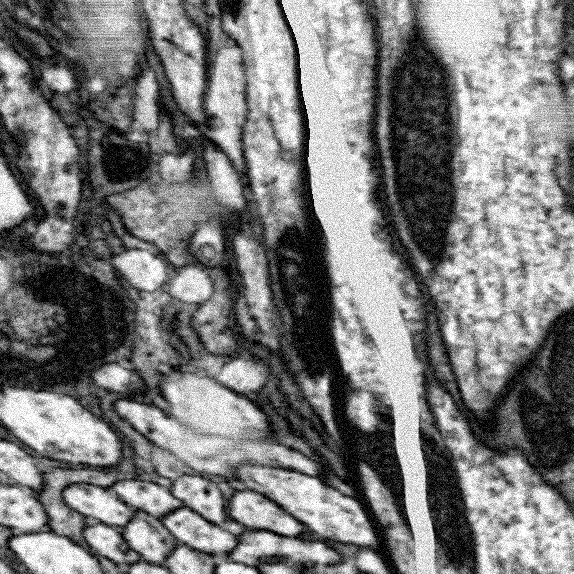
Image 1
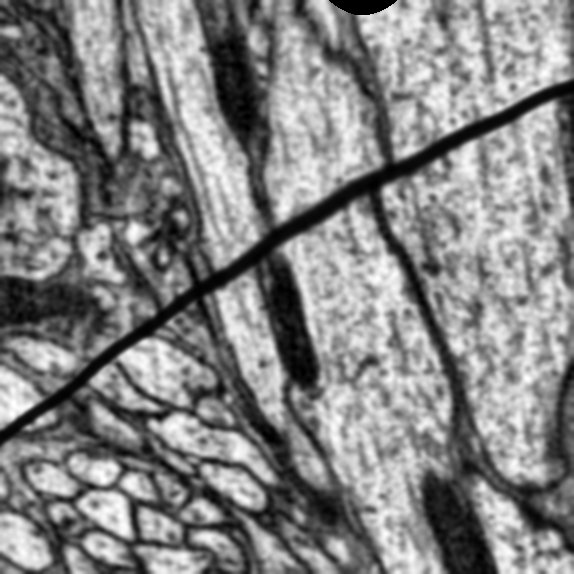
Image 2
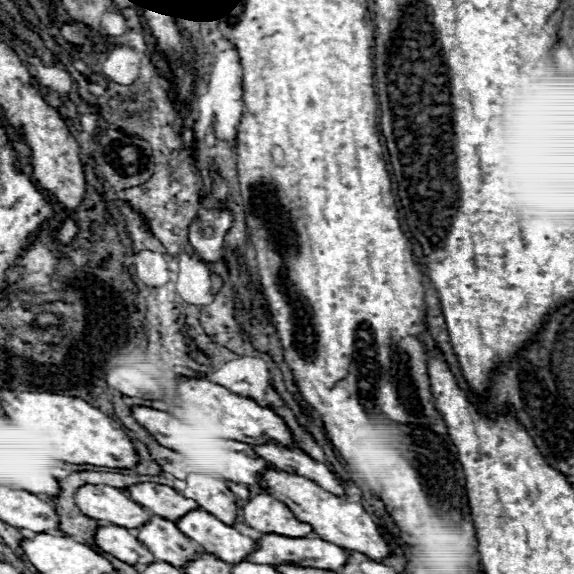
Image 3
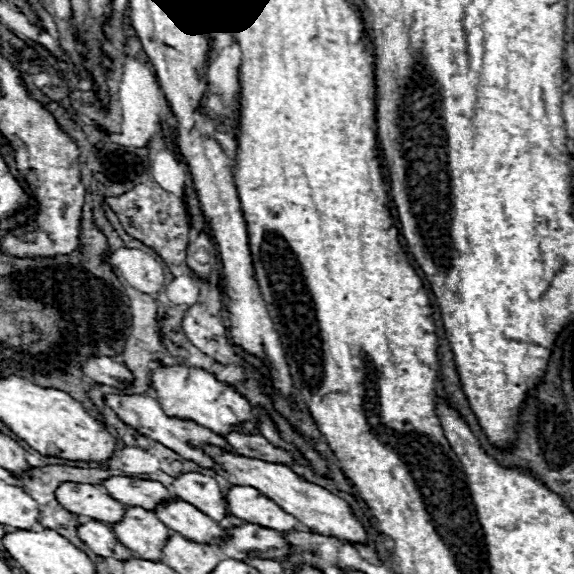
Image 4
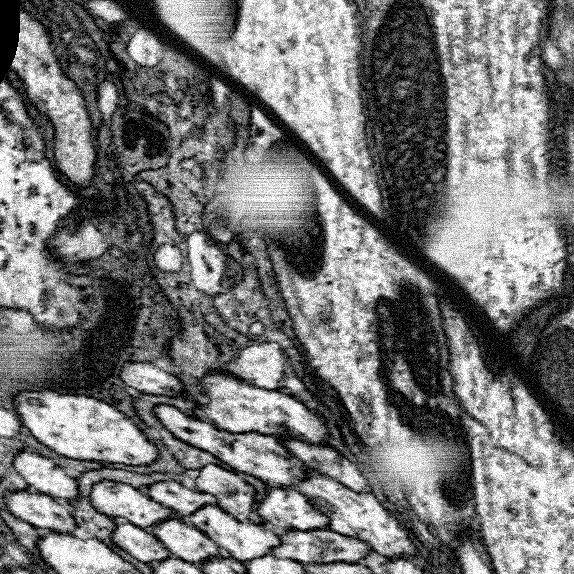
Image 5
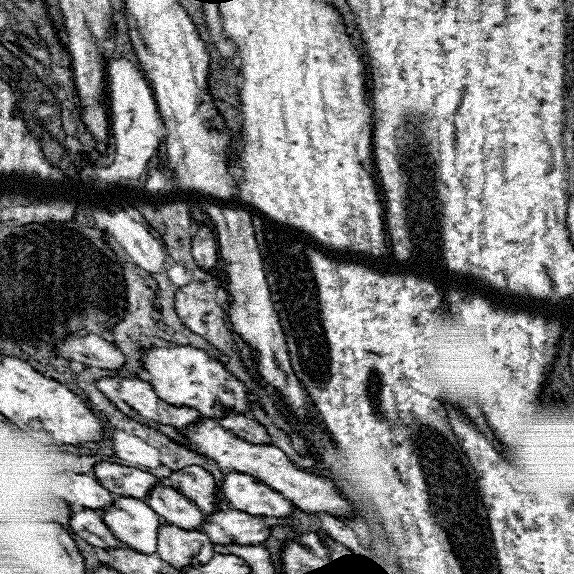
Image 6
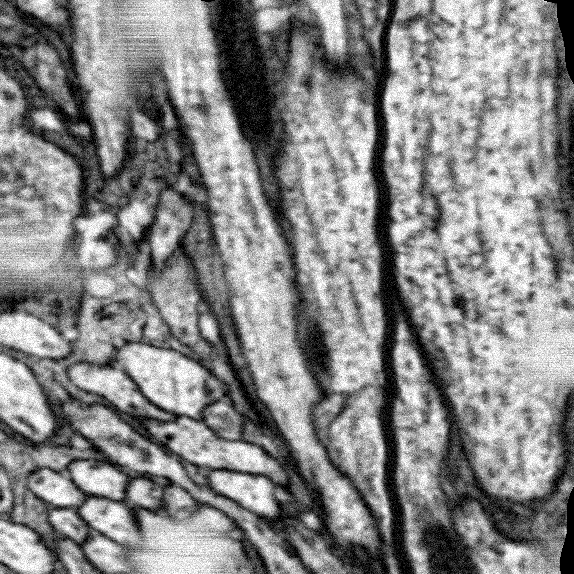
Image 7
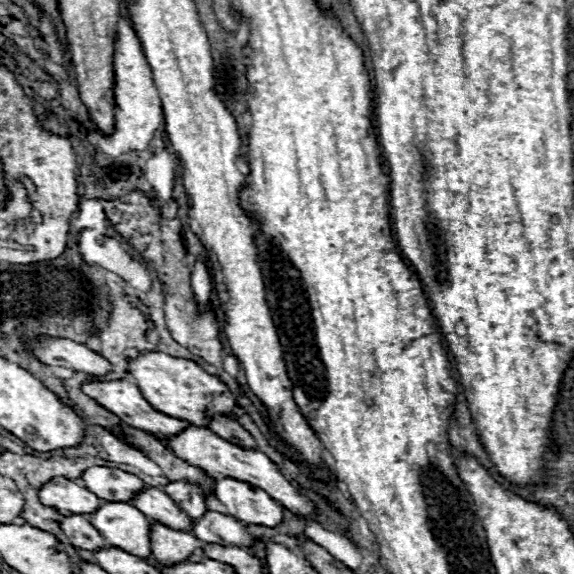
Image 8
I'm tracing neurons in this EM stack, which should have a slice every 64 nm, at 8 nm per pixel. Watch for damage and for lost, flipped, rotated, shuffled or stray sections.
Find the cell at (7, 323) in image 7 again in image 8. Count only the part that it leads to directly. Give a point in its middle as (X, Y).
(65, 353)

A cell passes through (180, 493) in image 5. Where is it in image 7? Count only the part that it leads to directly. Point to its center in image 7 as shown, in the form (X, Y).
(97, 479)

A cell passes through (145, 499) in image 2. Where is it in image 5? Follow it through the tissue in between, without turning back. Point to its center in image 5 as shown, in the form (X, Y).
(244, 541)

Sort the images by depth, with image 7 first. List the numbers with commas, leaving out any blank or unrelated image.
7, 2, 8, 6, 4, 1, 3, 5

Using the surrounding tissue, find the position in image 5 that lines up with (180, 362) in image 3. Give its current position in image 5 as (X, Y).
(189, 353)

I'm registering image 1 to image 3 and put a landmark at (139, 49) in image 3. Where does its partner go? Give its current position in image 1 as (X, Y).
(146, 47)

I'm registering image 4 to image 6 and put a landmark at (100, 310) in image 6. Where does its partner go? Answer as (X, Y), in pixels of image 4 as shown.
(97, 328)

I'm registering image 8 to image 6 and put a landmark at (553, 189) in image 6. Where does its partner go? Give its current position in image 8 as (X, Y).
(557, 163)

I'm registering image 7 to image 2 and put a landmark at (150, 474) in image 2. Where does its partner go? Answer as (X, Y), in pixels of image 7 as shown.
(167, 487)

